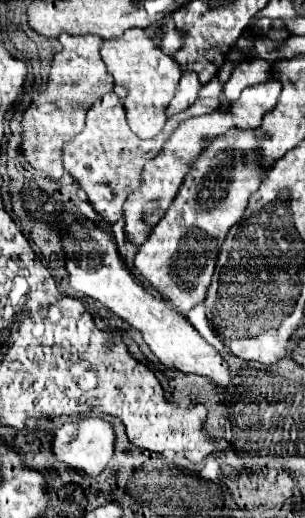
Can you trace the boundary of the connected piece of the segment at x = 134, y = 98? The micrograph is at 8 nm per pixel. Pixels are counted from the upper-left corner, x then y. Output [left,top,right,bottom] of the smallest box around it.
[101,27,181,139]

